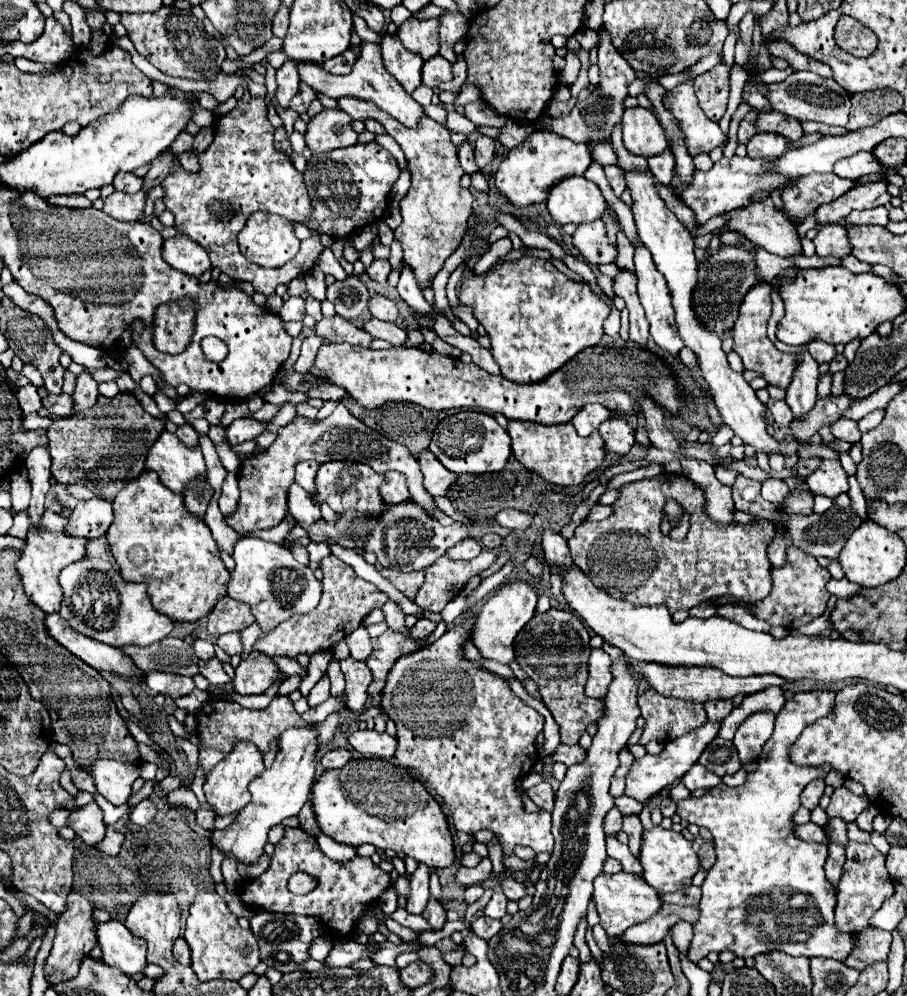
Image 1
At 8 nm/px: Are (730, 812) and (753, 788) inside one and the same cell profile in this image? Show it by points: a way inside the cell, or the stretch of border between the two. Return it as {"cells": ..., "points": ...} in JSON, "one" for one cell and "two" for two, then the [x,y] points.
{"cells":"one","points":[[746,801]]}

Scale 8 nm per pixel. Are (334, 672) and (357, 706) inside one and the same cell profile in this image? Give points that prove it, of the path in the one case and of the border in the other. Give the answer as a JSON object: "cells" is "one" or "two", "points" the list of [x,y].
{"cells":"two","points":[[341,661],[341,670],[345,675],[346,682],[346,688],[343,696]]}

